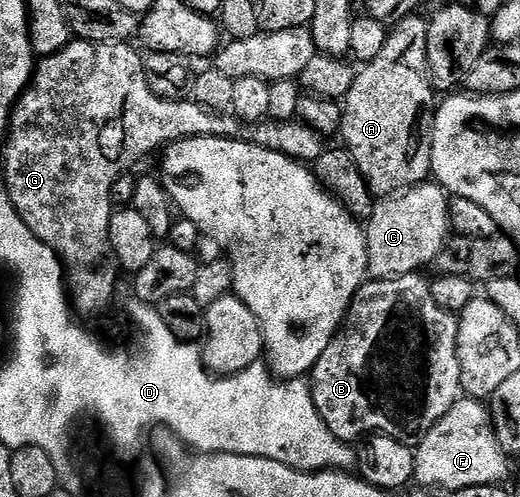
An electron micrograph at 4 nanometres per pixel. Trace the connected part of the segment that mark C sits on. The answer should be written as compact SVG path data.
M425 181L408 187L404 191L395 191L375 200L372 215L366 221L368 236L368 274L373 280L398 278L403 275L423 272L423 267L431 268L436 262L438 253L442 253L445 243L450 238L448 221L448 200L450 196L439 183Z

